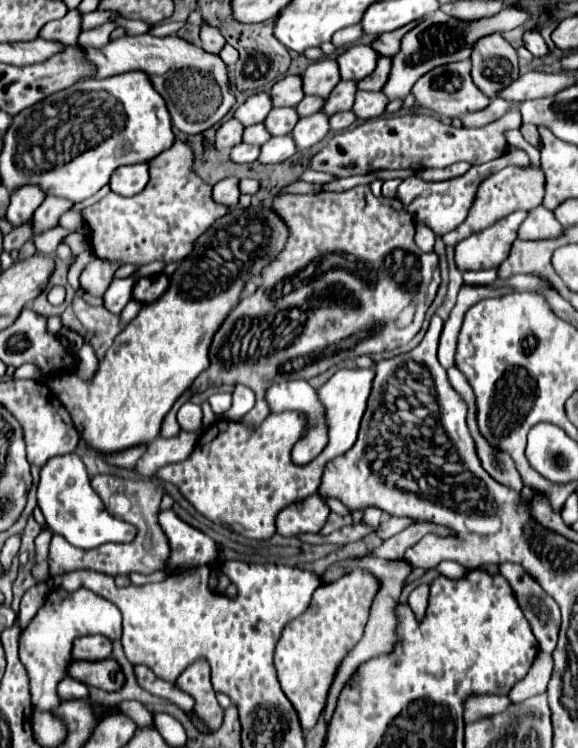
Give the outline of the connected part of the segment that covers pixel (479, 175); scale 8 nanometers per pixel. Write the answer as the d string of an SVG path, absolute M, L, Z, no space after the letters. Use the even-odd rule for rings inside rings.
M509 151L509 153L501 155L499 159L493 159L493 161L485 163L485 165L473 165L461 177L455 177L455 179L449 179L449 181L441 181L441 183L429 183L429 181L423 181L417 175L411 175L411 177L401 181L397 197L417 221L425 221L433 229L435 235L445 235L445 233L453 231L455 227L459 227L467 219L467 213L469 213L469 209L473 205L473 199L475 199L475 193L477 193L477 185L485 177L501 171L507 165L521 165L521 167L525 167L525 165L529 165L529 157L527 157L527 153L521 153L521 151Z

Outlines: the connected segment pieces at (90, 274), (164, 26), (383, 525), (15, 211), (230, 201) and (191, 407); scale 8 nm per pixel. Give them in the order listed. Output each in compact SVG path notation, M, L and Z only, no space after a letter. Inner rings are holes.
M95 259L91 261L81 277L79 277L79 283L81 283L81 289L93 297L103 297L107 287L111 285L113 281L113 273L121 267L119 261L101 261L101 259Z
M162 22L150 28L149 33L153 36L175 36L177 32L185 26L186 22Z
M391 516L380 523L376 532L382 540L386 540L413 523L415 523L415 521L406 517L400 518Z
M25 185L13 191L11 195L11 205L7 209L7 221L11 225L21 225L21 221L29 221L33 217L35 209L43 203L45 193L41 191L39 185Z
M227 177L219 181L213 187L213 199L221 201L223 205L235 207L239 203L239 179L237 177Z
M187 401L178 413L177 420L182 430L199 432L202 428L203 411L201 405Z

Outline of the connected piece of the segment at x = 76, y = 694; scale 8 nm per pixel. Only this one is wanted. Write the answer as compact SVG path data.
M65 677L61 681L61 685L57 687L59 695L69 701L69 699L87 699L89 697L89 687L85 687L81 681L73 679L73 677Z

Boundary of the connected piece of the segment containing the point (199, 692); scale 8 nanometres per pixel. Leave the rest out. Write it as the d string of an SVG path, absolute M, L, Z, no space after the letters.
M197 659L179 675L175 683L195 699L195 715L211 729L219 729L223 723L223 709L217 703L211 687L209 663L205 659Z

